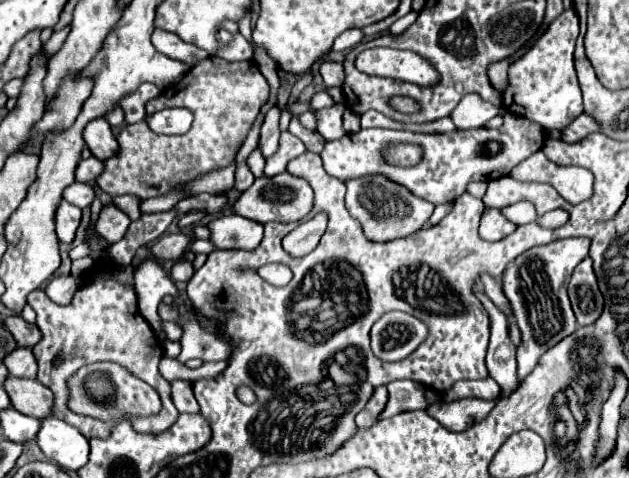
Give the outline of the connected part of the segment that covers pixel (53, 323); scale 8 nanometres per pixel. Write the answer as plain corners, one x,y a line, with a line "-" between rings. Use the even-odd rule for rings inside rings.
98,259
94,263
96,267
86,275
84,279
84,285
74,293
74,299
70,305
56,305
54,301
50,301
44,293
44,289
36,289
28,295
28,303
32,305
32,309
36,311
36,323
42,331
42,341
38,345
32,347
34,351
34,357
36,357
36,363
38,363
38,375
36,379
50,387
54,391
54,417
62,419
64,423
70,423
74,427
78,427
88,439
92,437
100,437
100,439
108,439
110,433
112,433
112,427
116,425
104,425
104,421
100,419
94,419
94,417
86,417
86,415
78,415
74,411
68,409
68,379
84,365
90,365
90,363
98,363
98,361
112,361
112,363
118,363
122,365
128,373
132,373
134,377
146,381
148,385
152,385
156,389
156,393
160,395
160,401
162,401
162,409
158,415
154,417
130,417
130,423
132,427
138,431
138,433
162,433
166,429
170,429
176,419
178,419
178,411
172,403
172,397
170,397
170,383
160,375
158,371
158,363
162,359
162,347
156,345
156,337
154,337
154,331
146,325
146,321
142,321
142,315
138,311
138,293
134,289
134,285
124,285
124,283
118,283
112,275
110,275
110,269
114,267
114,261
110,259
-
98,271
106,271
106,279
98,279

